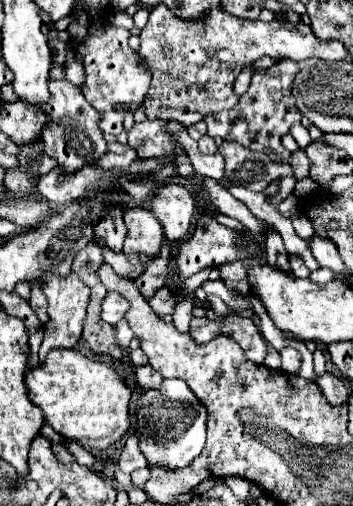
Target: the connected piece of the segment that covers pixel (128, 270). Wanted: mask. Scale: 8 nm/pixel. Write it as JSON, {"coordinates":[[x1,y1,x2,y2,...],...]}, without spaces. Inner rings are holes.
{"coordinates":[[98,244,98,246,102,248,104,262,110,264,118,276,124,276,124,278,132,278,132,280,134,280,134,278,138,278,138,276,144,272,148,260,142,260,142,264,132,264,132,262,124,256,124,252,118,252,118,254,116,254,116,252,112,252,110,248,104,248,102,244]]}

